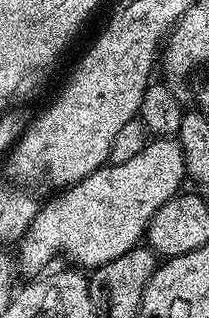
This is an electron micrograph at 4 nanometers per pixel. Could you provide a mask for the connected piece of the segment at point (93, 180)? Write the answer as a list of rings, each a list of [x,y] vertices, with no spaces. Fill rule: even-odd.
[[[170,137],[151,140],[138,155],[134,155],[134,159],[126,159],[126,163],[109,164],[103,169],[94,170],[90,176],[83,177],[67,191],[61,192],[64,193],[61,197],[56,197],[53,201],[44,201],[39,206],[34,221],[18,242],[19,272],[32,273],[28,275],[43,274],[49,268],[48,261],[60,256],[68,260],[65,262],[75,263],[91,271],[99,265],[118,259],[118,255],[126,255],[126,251],[141,244],[158,207],[166,204],[171,197],[177,196],[182,189],[180,184],[185,184],[185,181],[184,153],[180,149],[179,140]]]

